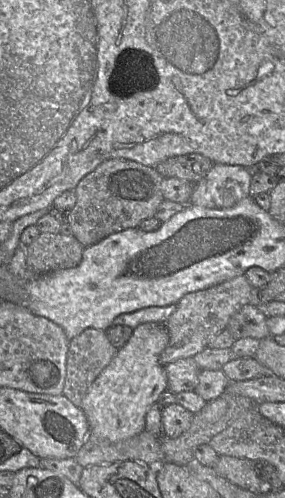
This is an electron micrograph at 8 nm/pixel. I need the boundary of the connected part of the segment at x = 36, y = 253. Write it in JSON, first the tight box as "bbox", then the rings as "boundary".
{"bbox":[26,233,85,275],"boundary":[[[40,233],[26,246],[26,264],[33,275],[44,275],[76,267],[85,247],[73,235]]]}

